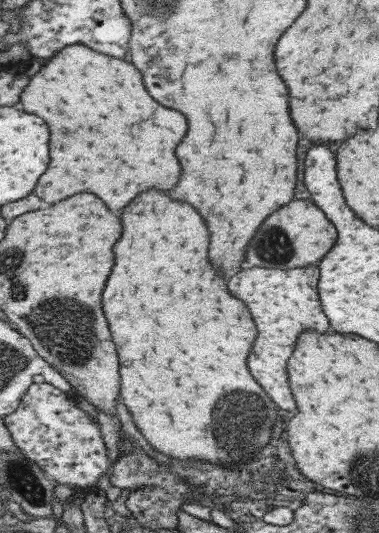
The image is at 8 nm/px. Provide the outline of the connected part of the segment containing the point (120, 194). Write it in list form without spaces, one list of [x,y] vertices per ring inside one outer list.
[[[71,45],[67,48],[60,50],[54,57],[48,60],[49,64],[41,67],[41,72],[31,80],[29,88],[25,90],[21,102],[25,106],[25,110],[29,114],[37,114],[41,118],[45,118],[45,122],[51,126],[51,170],[47,170],[47,174],[39,180],[39,186],[35,190],[35,194],[51,204],[55,202],[61,202],[73,194],[79,194],[79,192],[93,192],[93,194],[99,194],[99,198],[103,198],[107,202],[107,206],[111,206],[111,210],[123,210],[133,198],[137,198],[141,192],[149,190],[149,188],[159,188],[159,190],[171,190],[177,186],[179,182],[179,176],[181,176],[181,164],[179,164],[179,158],[175,156],[175,150],[177,146],[181,144],[181,140],[185,138],[187,130],[189,130],[189,124],[187,124],[187,118],[185,114],[181,112],[175,112],[171,108],[165,108],[161,106],[157,100],[151,98],[151,94],[147,92],[145,84],[143,84],[143,74],[141,70],[137,70],[131,62],[125,62],[121,58],[116,56],[107,56],[107,54],[101,54],[97,50],[93,50],[90,46],[85,45]]]

